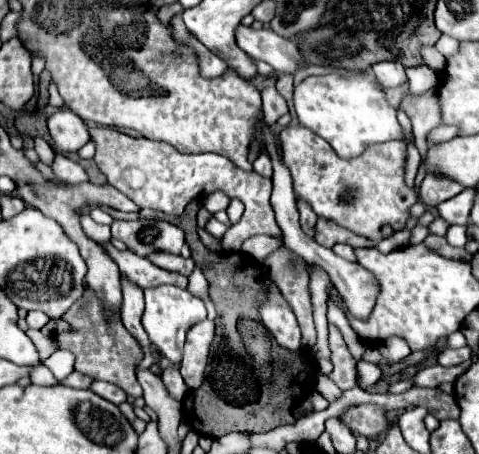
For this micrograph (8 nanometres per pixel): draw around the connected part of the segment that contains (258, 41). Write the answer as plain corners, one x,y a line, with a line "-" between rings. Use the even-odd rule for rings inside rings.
239,25
235,37
237,37
237,45
249,57
269,63
277,73
295,73
303,61
297,45
273,33
269,27
253,29

